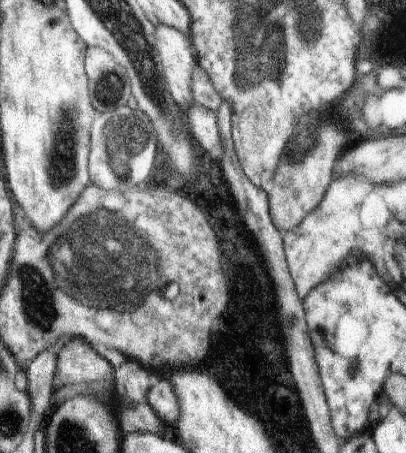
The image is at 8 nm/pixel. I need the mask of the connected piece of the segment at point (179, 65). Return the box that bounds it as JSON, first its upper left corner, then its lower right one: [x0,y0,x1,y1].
[153,22,197,112]

